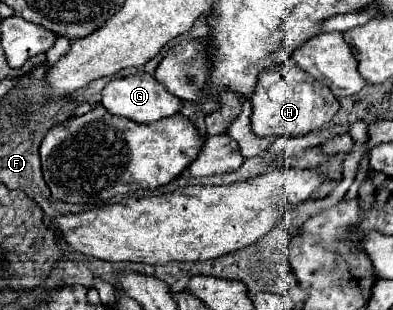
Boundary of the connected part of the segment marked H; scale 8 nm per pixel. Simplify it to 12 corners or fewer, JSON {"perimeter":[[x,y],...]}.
{"perimeter":[[293,62],[265,68],[251,96],[255,136],[305,136],[339,112]]}

